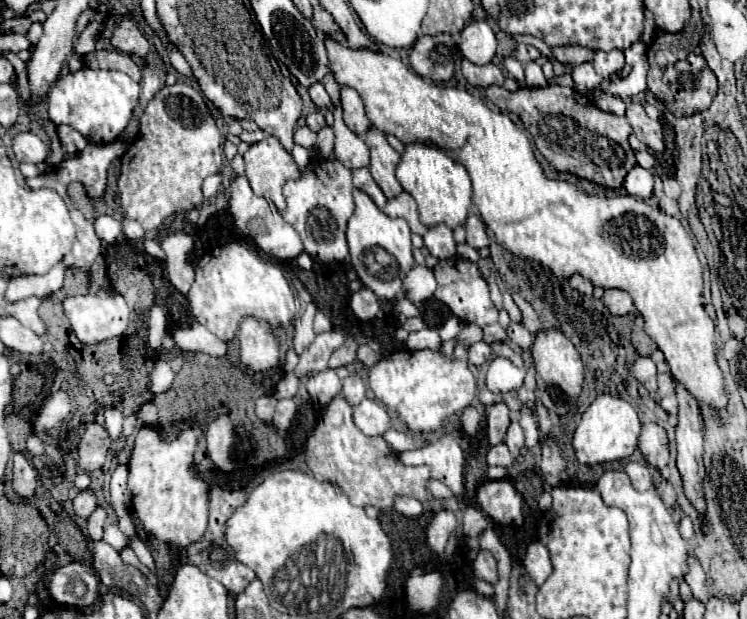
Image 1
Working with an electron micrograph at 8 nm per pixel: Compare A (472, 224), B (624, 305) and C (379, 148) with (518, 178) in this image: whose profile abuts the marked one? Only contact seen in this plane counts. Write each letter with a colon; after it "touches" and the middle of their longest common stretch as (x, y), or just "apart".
A: touches (481, 219)
B: touches (624, 291)
C: touches (378, 129)

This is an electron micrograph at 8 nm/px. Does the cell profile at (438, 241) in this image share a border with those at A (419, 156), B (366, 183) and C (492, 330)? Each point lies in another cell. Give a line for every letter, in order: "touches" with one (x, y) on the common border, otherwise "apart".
A: touches (442, 223)
B: apart
C: touches (447, 258)

